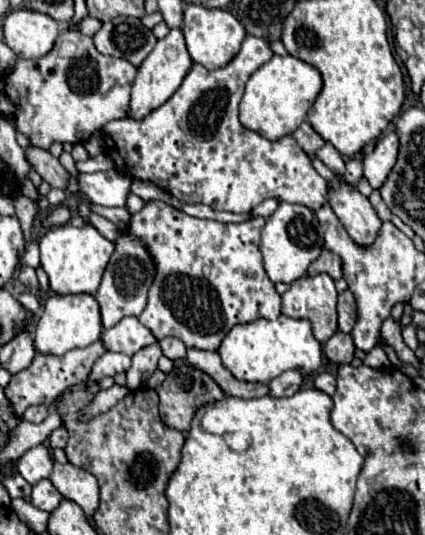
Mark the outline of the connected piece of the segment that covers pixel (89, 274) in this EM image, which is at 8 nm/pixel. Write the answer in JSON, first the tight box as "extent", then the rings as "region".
{"extent":[40,224,114,294],"region":[[[70,224],[54,226],[40,236],[40,266],[48,274],[50,288],[56,294],[94,294],[112,252],[114,244],[90,224],[82,228]]]}

